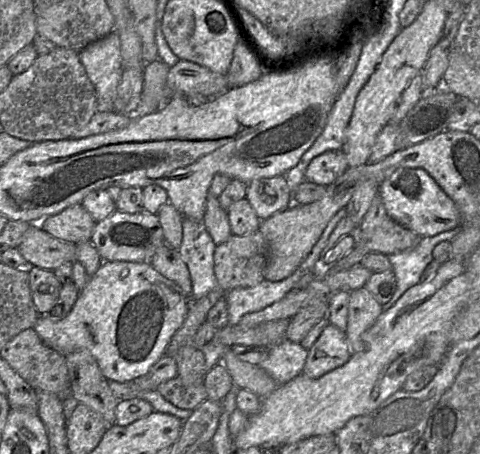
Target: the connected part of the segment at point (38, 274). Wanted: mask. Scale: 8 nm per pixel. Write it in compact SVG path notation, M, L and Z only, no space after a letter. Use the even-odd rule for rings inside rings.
M27 266L29 287L35 309L39 315L48 315L55 305L62 284L51 270Z

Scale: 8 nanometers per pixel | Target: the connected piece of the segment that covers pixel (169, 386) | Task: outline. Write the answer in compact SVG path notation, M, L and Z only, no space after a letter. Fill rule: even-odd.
M178 376L159 384L156 390L166 400L182 409L194 410L207 399L203 382L185 385Z

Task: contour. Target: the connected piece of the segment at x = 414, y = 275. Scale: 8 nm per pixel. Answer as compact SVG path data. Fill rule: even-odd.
M454 228L435 236L422 237L416 248L386 255L393 266L397 286L392 298L382 306L383 311L392 308L407 290L420 283L424 270L434 260L434 248L441 242L451 242L458 232L459 228Z

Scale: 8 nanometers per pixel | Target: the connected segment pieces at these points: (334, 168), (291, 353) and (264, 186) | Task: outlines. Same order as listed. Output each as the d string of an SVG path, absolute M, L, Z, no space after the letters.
M331 150L312 159L305 172L305 180L319 185L333 184L349 168L343 150Z
M328 314L298 343L287 339L269 348L268 357L259 365L279 384L283 385L302 373L308 351L330 324Z
M284 175L249 182L245 198L260 220L272 217L291 206L291 191Z

